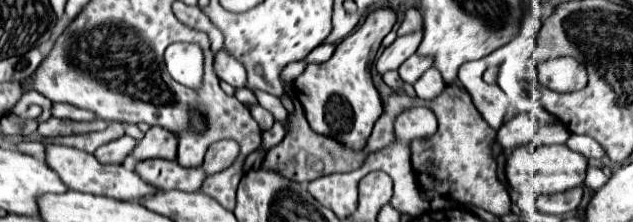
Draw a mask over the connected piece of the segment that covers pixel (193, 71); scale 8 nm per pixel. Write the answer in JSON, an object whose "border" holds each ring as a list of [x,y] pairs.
{"border":[[[175,42],[165,50],[169,74],[187,88],[203,86],[203,52],[197,44]]]}

